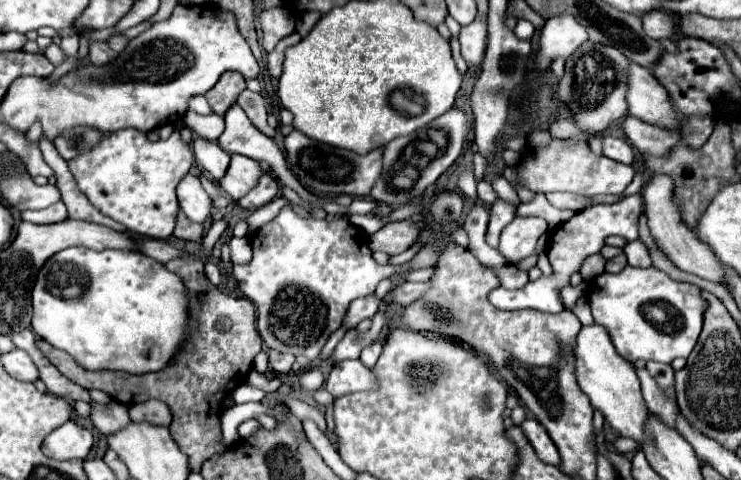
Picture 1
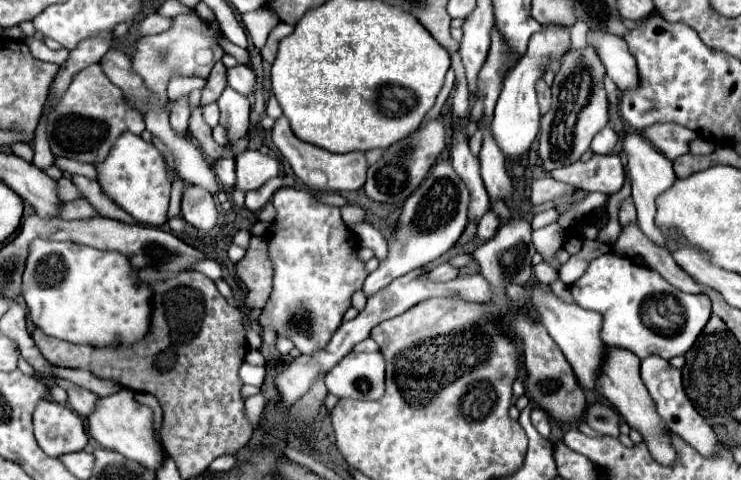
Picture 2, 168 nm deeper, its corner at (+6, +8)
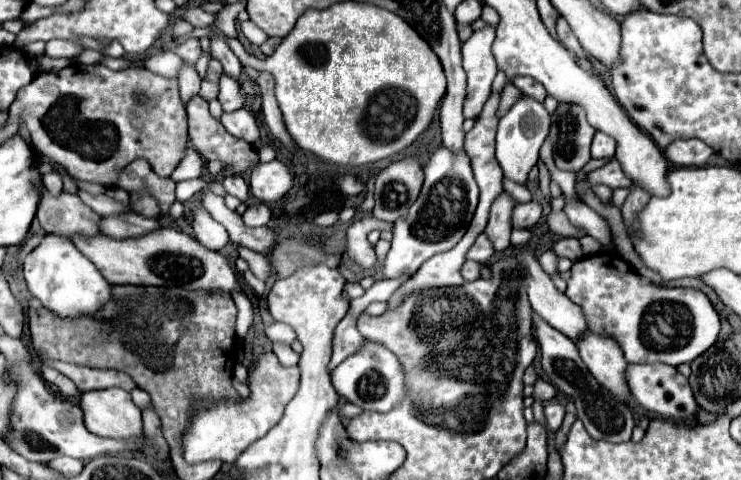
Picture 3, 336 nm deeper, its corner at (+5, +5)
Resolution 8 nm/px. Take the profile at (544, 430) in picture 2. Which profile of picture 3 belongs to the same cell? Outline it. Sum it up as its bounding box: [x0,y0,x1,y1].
[543,402,565,432]

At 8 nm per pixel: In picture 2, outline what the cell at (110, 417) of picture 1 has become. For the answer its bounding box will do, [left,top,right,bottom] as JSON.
[56,379,100,417]

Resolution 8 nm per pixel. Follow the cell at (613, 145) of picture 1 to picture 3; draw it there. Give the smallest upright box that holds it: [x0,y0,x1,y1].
[591,132,615,158]

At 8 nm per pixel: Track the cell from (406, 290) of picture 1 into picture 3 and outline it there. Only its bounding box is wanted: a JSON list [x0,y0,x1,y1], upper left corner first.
[463,262,481,280]

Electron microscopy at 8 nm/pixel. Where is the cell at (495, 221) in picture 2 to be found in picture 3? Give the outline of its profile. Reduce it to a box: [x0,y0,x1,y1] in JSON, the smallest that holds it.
[467,234,493,264]

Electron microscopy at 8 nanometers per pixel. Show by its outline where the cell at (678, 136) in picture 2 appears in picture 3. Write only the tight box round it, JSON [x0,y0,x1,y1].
[667,140,713,166]

